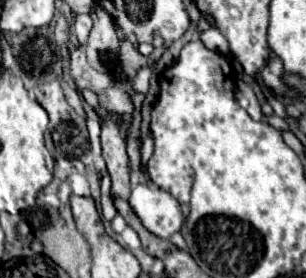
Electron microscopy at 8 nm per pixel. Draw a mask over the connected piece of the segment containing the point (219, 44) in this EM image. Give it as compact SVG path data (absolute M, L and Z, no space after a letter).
M218 28L202 30L200 40L202 40L204 46L210 48L210 50L216 50L216 52L220 52L220 54L226 54L226 52L228 52L228 42L226 42L226 38L220 34Z

